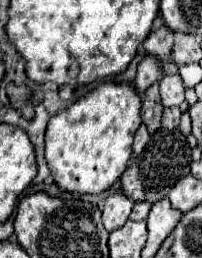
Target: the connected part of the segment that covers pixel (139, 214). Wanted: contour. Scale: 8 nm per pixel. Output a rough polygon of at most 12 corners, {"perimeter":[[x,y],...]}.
{"perimeter":[[136,202],[130,220],[144,220],[148,216],[150,202]]}

